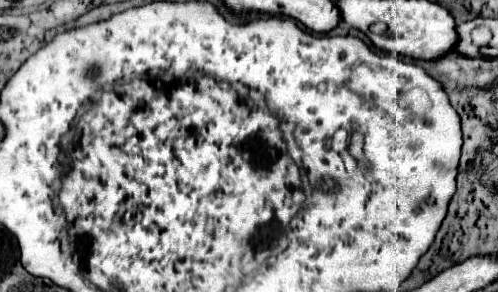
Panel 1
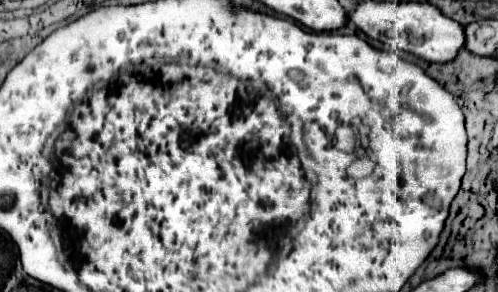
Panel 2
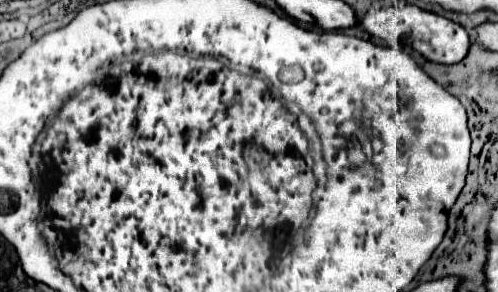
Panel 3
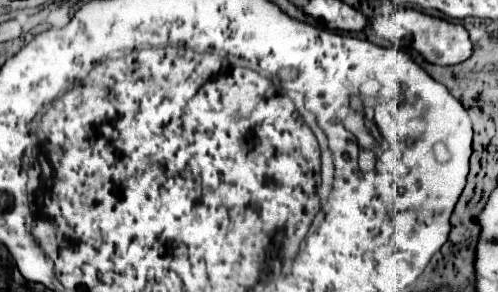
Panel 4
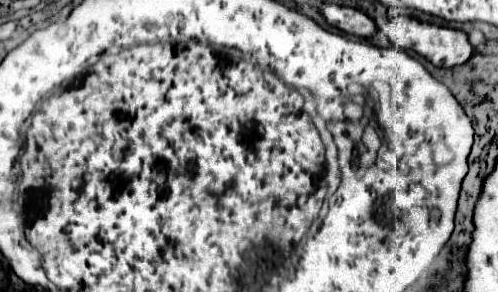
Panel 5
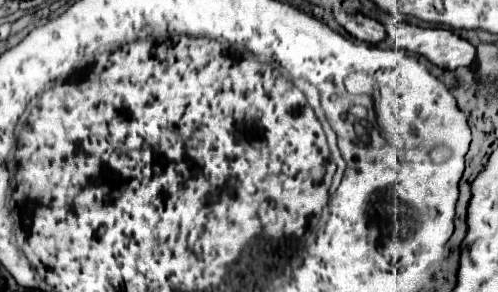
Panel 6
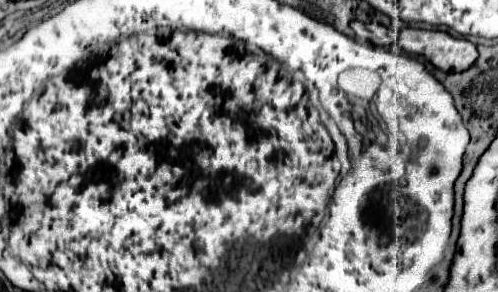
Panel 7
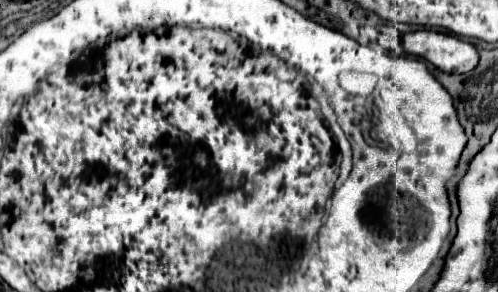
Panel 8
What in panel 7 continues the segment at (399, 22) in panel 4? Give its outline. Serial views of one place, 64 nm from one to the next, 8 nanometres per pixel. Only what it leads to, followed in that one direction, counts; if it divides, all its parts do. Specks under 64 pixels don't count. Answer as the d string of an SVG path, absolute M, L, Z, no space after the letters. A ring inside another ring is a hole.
M402 28L398 30L398 46L408 54L424 56L444 72L466 70L478 58L478 50L472 42L466 38L454 38L442 30Z

